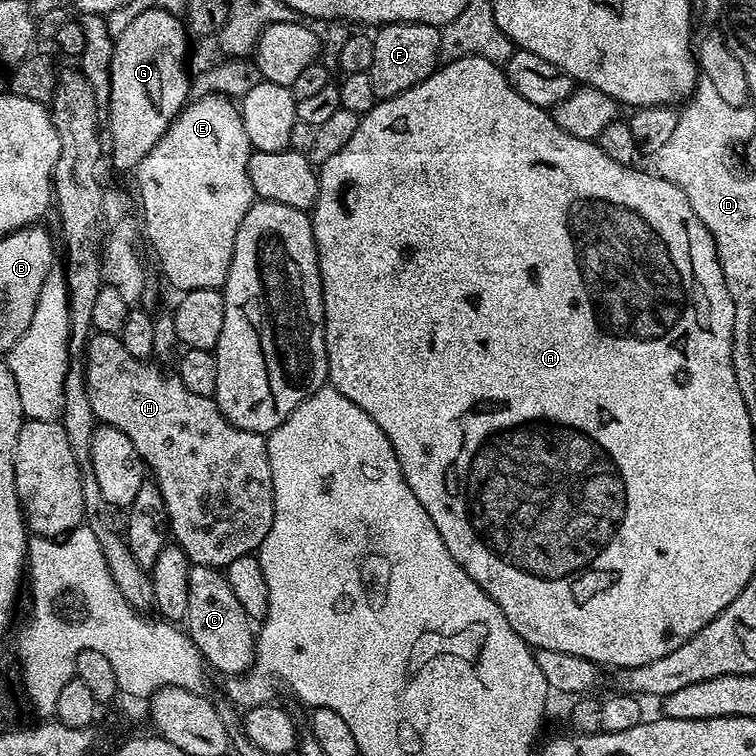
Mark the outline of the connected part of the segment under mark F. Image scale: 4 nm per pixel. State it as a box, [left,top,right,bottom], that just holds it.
[370,22,441,100]

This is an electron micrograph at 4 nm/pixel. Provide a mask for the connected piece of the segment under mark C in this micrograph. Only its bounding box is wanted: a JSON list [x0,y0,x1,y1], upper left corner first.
[186,564,256,678]

